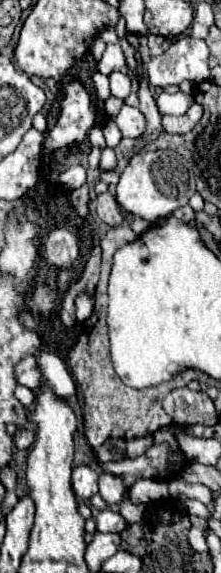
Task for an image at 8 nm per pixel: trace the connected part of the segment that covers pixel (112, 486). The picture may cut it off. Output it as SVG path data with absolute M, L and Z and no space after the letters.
M103 472L99 476L99 494L109 506L121 504L125 498L125 492L127 492L127 486L123 484L123 480L119 476L113 476L107 472Z

